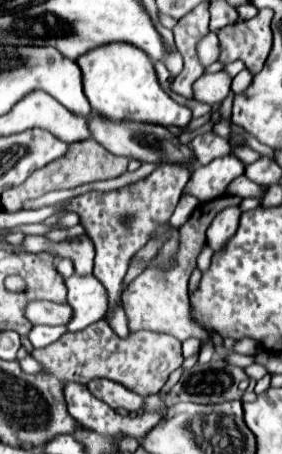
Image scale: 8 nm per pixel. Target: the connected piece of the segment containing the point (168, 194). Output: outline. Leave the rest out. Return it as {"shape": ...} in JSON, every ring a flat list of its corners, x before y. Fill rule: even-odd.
{"shape":[[163,165,163,169,155,169,149,177,131,183,127,187,115,191,91,191,85,195,77,195,61,207,65,213,77,213,79,223,85,229,85,235,95,243,97,257,95,257,95,277,105,285,109,293,109,307,119,305,121,301,121,281,127,273,131,257,151,239,151,233,165,225,175,211,175,205,181,197,185,183,189,181,191,173,185,173,183,165],[123,217,131,217,129,229,123,225]]}

